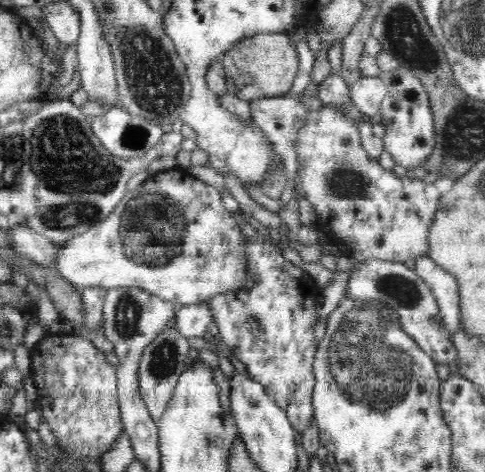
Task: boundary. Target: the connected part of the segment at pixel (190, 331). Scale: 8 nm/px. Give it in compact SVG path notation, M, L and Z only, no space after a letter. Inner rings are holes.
M206 302L179 306L174 316L176 328L186 338L204 336L208 326L214 323L214 313Z

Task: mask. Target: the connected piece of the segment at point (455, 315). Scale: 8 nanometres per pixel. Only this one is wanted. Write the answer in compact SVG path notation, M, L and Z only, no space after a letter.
M427 254L418 256L412 266L422 281L432 289L432 294L436 297L438 307L440 307L442 325L453 338L453 334L459 328L460 318L460 299L456 277L452 277L450 272L436 265Z

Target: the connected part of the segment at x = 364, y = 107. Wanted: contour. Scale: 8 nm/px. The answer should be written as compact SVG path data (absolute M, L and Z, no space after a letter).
M362 76L349 84L351 100L354 101L357 113L372 117L379 112L382 101L387 95L387 86L380 77Z

